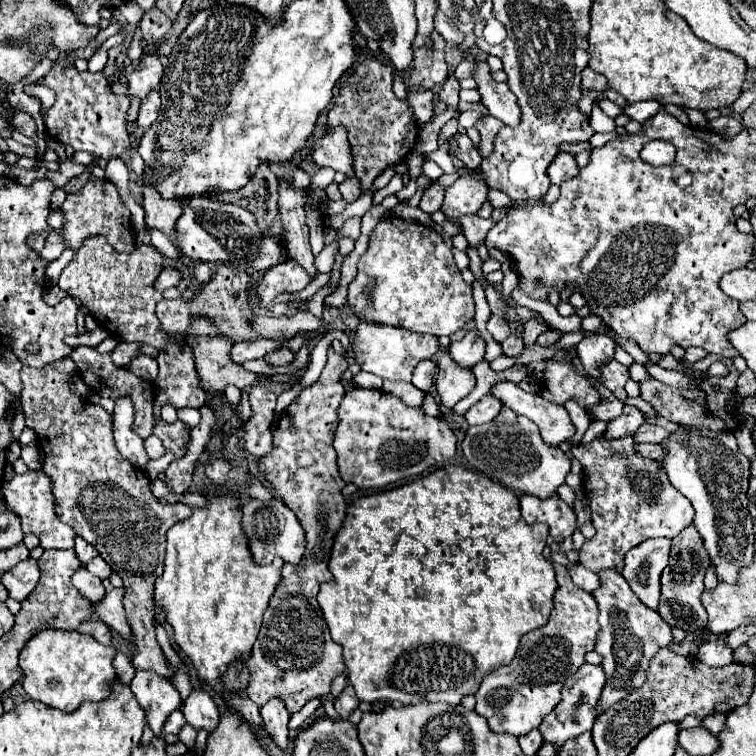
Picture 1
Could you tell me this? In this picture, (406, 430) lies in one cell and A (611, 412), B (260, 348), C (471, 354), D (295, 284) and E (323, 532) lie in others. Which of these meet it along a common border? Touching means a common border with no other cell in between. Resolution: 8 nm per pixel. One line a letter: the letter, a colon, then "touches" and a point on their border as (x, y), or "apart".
A: apart
B: apart
C: apart
D: apart
E: touches (334, 437)

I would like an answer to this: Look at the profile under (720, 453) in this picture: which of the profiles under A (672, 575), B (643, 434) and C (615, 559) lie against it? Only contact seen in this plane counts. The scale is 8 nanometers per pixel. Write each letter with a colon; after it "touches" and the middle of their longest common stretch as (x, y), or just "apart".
A: touches (703, 542)
B: touches (664, 439)
C: touches (678, 490)

